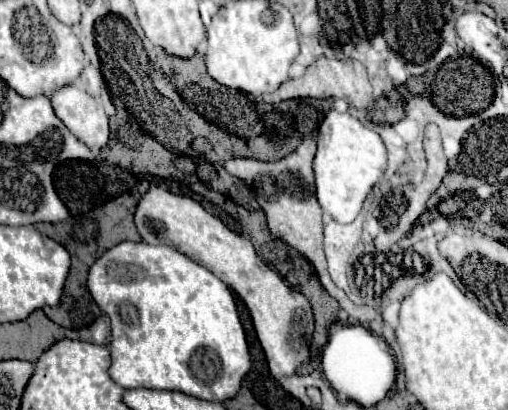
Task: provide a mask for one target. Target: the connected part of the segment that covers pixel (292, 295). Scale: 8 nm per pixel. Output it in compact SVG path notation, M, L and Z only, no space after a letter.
M152 186L140 200L134 216L136 228L148 244L170 244L190 260L202 264L224 284L228 284L248 306L254 320L258 340L264 348L270 374L280 380L292 376L296 368L308 360L308 350L314 332L314 318L310 302L296 290L292 290L268 264L264 264L252 242L230 228L226 228L216 216L208 214L198 202L188 196L176 196L168 190Z

